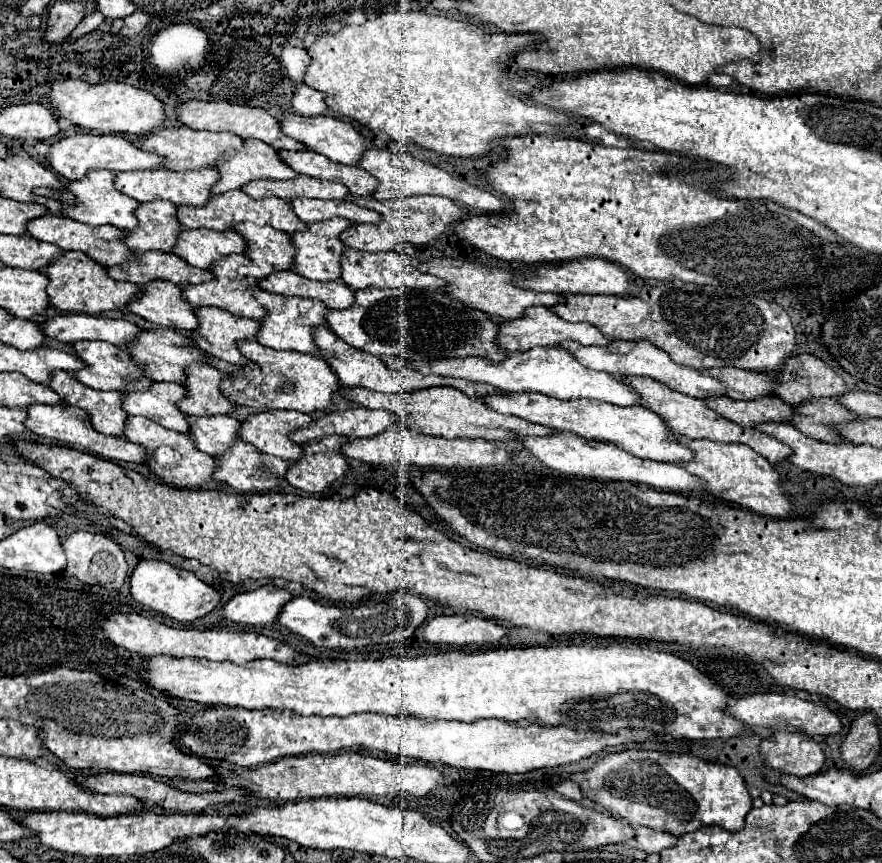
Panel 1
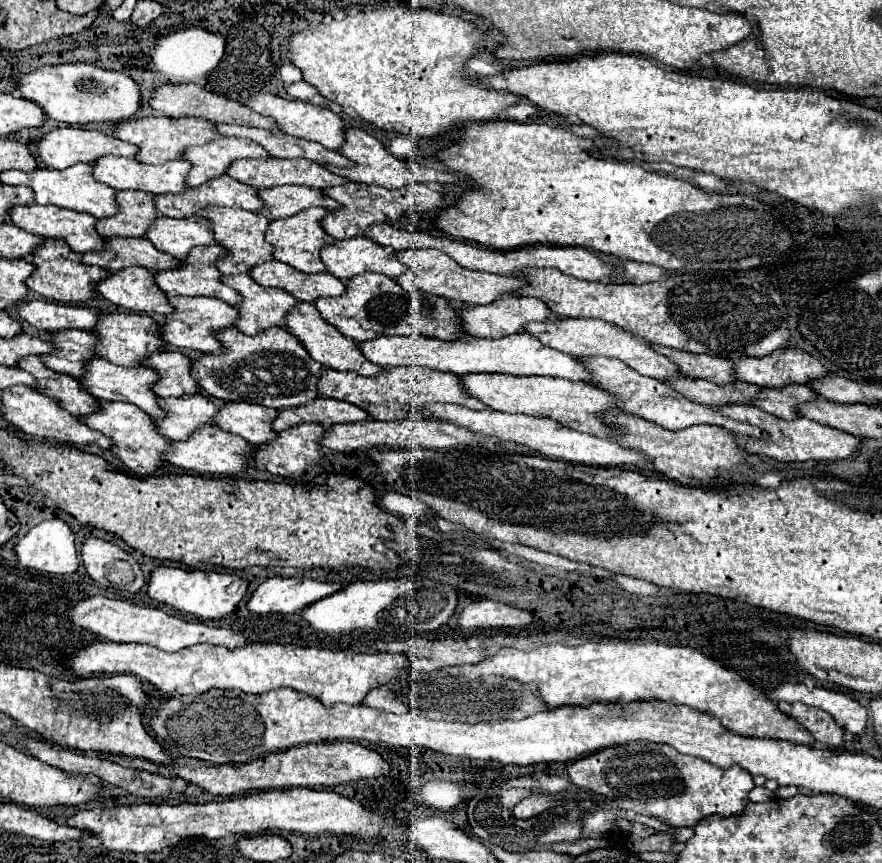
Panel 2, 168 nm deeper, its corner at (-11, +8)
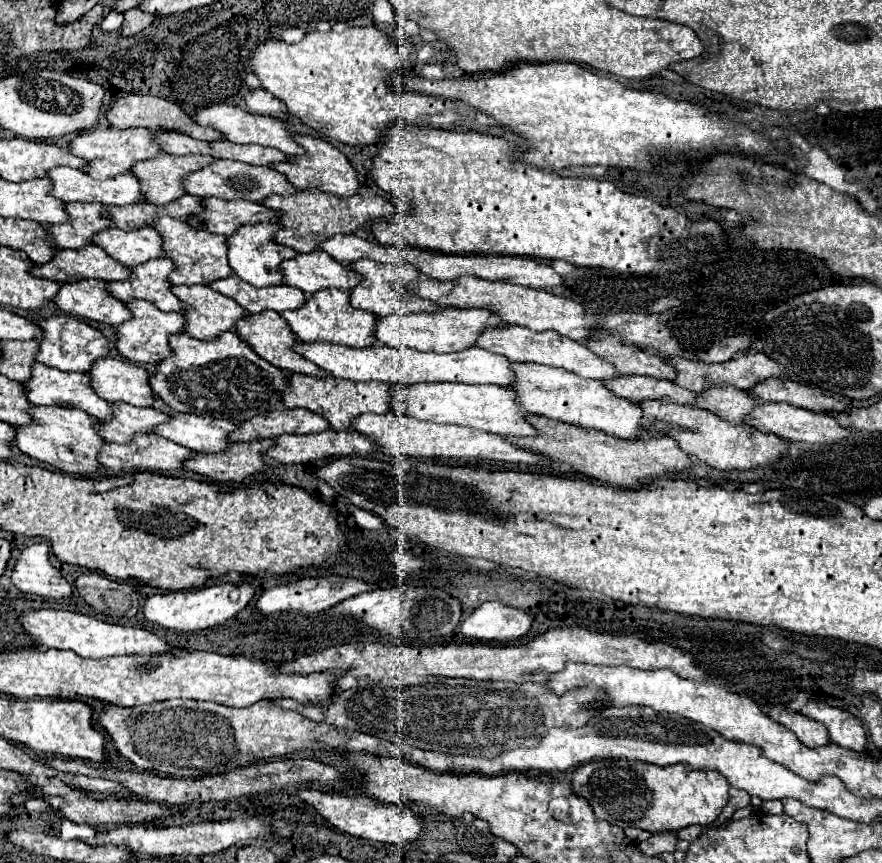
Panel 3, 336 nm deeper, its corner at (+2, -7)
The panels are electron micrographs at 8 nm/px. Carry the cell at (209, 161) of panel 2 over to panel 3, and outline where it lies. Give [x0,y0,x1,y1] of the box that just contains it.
[131,154,213,200]

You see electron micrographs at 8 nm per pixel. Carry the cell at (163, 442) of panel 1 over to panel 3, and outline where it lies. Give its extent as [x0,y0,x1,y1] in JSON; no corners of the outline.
[11,406,101,476]

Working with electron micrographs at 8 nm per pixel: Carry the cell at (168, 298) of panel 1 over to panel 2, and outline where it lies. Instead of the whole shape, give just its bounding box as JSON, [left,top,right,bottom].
[98,267,174,313]

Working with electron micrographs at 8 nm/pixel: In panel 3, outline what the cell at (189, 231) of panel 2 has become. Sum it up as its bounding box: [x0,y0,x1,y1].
[91,226,163,266]

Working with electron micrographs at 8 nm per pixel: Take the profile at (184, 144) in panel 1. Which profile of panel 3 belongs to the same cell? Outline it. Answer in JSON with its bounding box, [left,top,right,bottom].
[69,128,157,180]

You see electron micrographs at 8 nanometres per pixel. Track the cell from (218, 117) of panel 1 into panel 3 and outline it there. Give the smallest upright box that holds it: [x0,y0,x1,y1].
[105,94,221,140]

